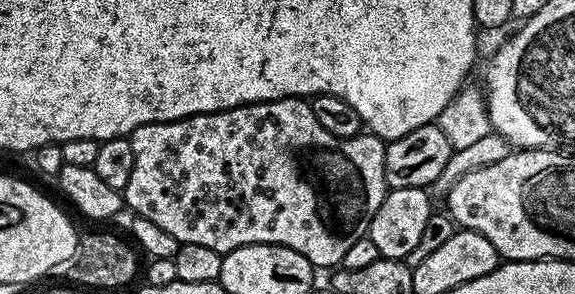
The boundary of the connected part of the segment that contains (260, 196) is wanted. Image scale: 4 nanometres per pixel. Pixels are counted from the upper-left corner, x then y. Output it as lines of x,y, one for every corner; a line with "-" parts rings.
301,97
273,99
270,103
248,103
226,111
203,113
186,119
143,125
134,129
128,138
131,141
131,153
135,153
135,166
131,169
131,178
127,181
123,192
124,206
128,210
130,207
136,218
151,221
154,225
159,225
159,229
171,233
171,237
175,237
178,245
183,243
203,245
207,249
215,249
215,253
221,256
247,245
270,243
280,247
290,247
295,249
295,253
303,253
303,257
307,257
307,261
313,264
314,268
336,268
343,261
347,249
351,249
355,241
368,236
371,217
375,217
379,205
383,205
385,200
387,188
383,161
385,160
386,140
372,133
362,133
350,139
340,139
327,133
327,129
319,125
319,117
315,117
312,106

